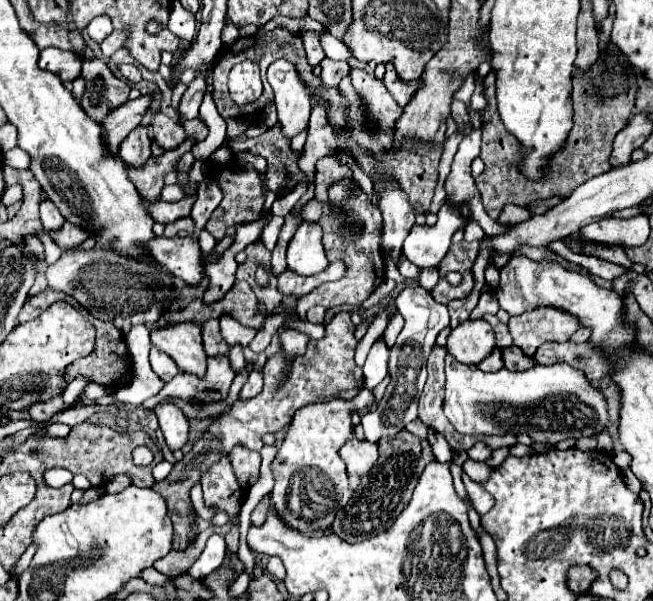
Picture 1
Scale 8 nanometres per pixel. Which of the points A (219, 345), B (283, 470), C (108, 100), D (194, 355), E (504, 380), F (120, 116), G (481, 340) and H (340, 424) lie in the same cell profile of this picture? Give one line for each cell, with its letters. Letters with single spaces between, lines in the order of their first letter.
A
B H
C
D
E
F
G

